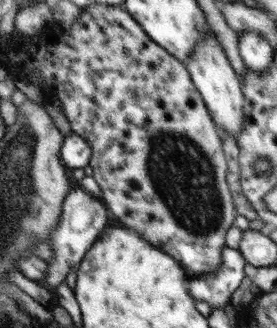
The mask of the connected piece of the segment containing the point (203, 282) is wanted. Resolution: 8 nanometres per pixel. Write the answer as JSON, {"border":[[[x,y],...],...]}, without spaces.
{"border":[[[225,246],[221,266],[216,272],[189,279],[190,295],[195,300],[206,301],[211,308],[233,306],[233,293],[245,279],[244,267],[246,260],[239,250]]]}

